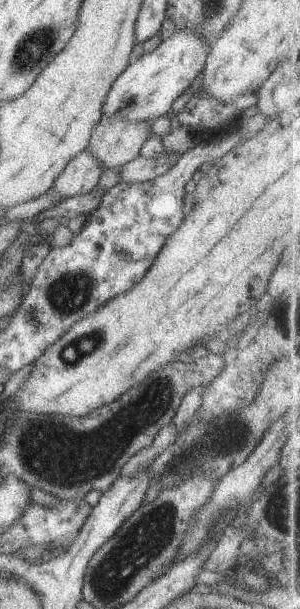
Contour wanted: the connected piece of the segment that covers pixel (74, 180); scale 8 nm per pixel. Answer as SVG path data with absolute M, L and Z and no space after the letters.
M86 148L64 166L64 170L54 179L50 190L57 199L59 198L58 202L72 196L87 194L95 189L102 170Z

